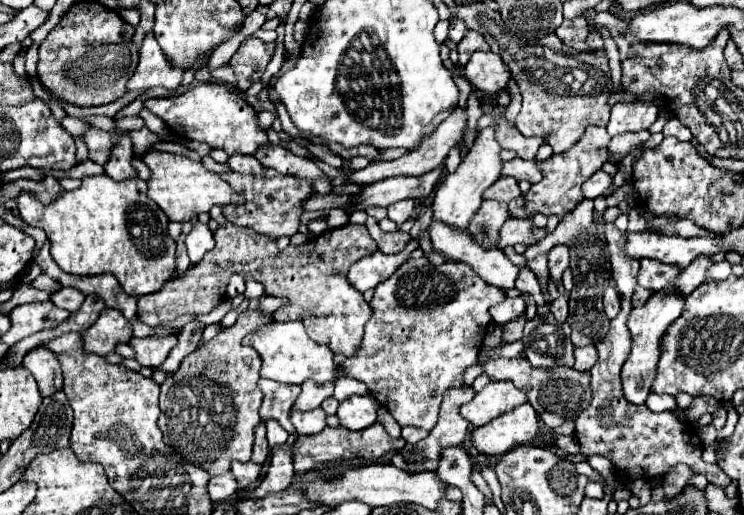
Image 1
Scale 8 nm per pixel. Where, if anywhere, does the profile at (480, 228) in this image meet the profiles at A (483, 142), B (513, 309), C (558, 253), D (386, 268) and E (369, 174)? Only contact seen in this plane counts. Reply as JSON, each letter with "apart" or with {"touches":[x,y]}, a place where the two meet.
{"A":{"touches":[474,214]},"B":"apart","C":"apart","D":"apart","E":"apart"}

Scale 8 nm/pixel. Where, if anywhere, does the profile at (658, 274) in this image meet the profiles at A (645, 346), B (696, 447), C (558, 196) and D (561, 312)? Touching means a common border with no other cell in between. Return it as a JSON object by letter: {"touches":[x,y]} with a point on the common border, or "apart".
{"A":{"touches":[663,288]},"B":{"touches":[638,272]},"C":"apart","D":"apart"}

